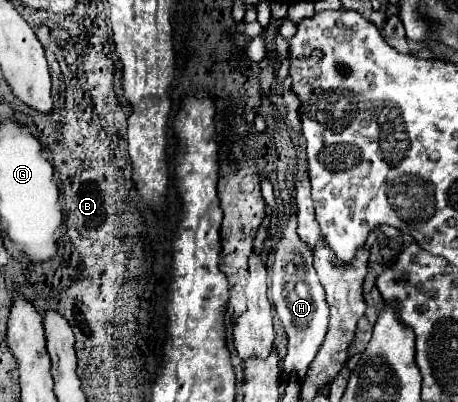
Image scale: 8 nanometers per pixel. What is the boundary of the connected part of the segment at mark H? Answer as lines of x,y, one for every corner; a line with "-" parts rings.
290,219
284,237
278,243
274,265
272,265
272,303
276,307
276,313
286,329
288,335
288,353
282,363
282,373
292,375
296,373
296,379
300,385
304,383
306,371
310,363
314,361
320,345
324,343
324,337
328,333
328,317
330,309
324,297
324,289
316,277
316,271
312,267
312,251
300,241
296,233
296,219

